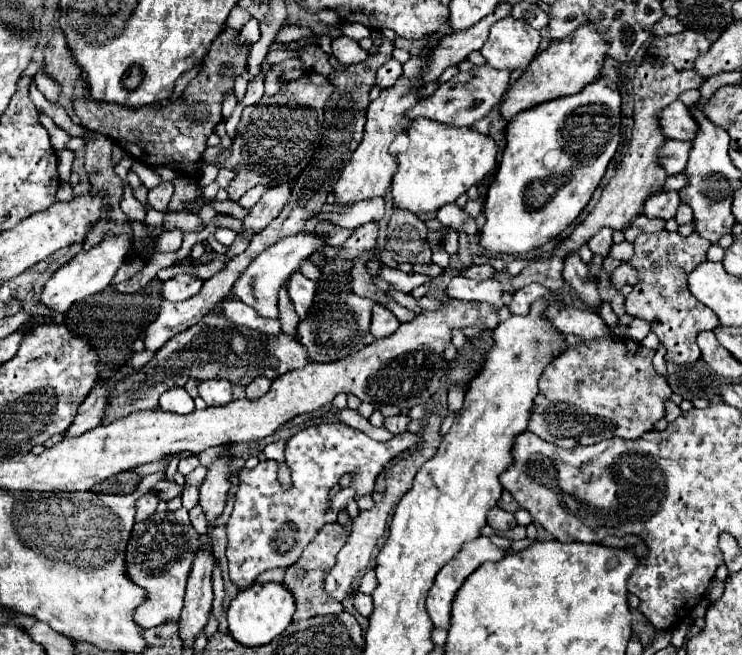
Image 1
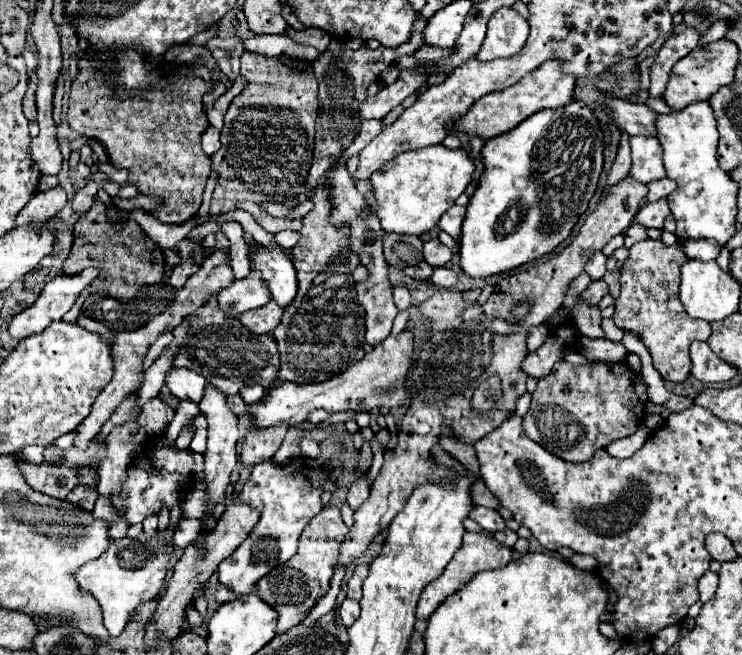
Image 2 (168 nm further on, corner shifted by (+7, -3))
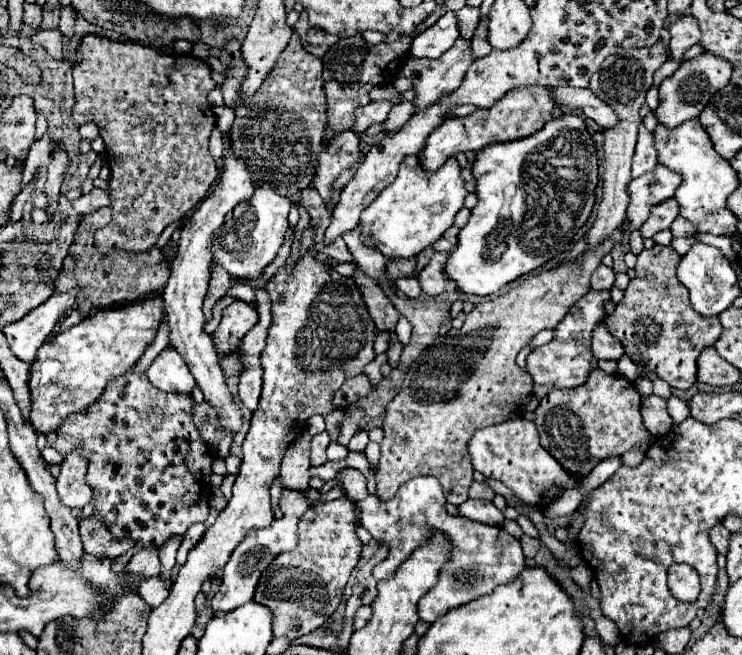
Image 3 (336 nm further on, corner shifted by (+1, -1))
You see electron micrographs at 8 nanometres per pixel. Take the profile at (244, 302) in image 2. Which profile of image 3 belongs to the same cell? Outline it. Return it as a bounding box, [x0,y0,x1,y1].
[214,300,258,354]

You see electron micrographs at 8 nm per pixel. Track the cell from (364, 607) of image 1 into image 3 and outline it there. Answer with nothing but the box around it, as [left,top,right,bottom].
[352,606,372,630]

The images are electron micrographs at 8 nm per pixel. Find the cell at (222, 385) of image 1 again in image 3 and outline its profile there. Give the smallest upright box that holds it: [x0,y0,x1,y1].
[148,348,196,394]

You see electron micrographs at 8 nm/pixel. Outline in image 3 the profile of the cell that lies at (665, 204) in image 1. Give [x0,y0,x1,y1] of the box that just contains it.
[640,198,678,238]

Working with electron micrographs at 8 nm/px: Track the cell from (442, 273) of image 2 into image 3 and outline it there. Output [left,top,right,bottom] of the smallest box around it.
[418,252,448,296]

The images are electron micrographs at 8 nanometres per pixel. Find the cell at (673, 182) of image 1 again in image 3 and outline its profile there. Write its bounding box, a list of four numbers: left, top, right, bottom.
[628,164,682,230]

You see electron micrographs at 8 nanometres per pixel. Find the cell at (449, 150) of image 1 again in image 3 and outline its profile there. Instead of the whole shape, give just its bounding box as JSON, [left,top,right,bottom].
[362,156,468,260]

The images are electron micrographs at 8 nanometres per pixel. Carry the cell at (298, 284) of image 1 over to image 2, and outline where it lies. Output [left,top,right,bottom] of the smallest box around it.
[248,246,298,308]

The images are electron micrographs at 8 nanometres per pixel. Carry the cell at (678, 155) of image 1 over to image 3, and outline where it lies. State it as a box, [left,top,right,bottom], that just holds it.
[632,132,658,178]

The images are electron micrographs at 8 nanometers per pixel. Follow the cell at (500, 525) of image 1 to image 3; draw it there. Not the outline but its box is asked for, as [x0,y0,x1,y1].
[458,500,504,526]

